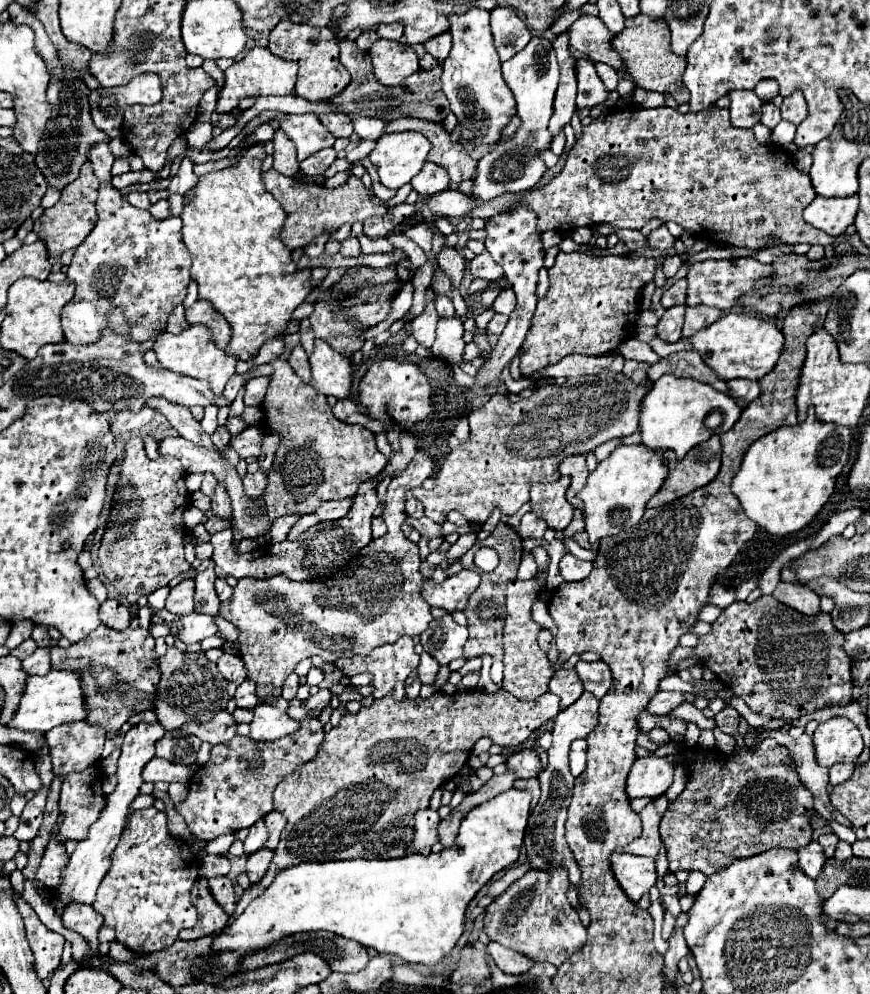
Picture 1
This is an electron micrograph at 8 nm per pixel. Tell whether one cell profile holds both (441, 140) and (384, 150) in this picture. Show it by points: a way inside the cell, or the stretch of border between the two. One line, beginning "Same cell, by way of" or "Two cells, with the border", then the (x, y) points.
Two cells, with the border (386, 132), (418, 131), (422, 133), (430, 139), (432, 145), (427, 159)

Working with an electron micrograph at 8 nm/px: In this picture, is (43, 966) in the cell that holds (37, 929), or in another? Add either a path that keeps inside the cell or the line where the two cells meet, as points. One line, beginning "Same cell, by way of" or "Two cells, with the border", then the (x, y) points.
Same cell, by way of (49, 950)

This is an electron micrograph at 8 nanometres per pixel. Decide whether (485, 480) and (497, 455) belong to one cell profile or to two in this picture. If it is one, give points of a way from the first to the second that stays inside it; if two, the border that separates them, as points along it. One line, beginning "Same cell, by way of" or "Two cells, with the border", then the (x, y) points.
Same cell, by way of (496, 471)

